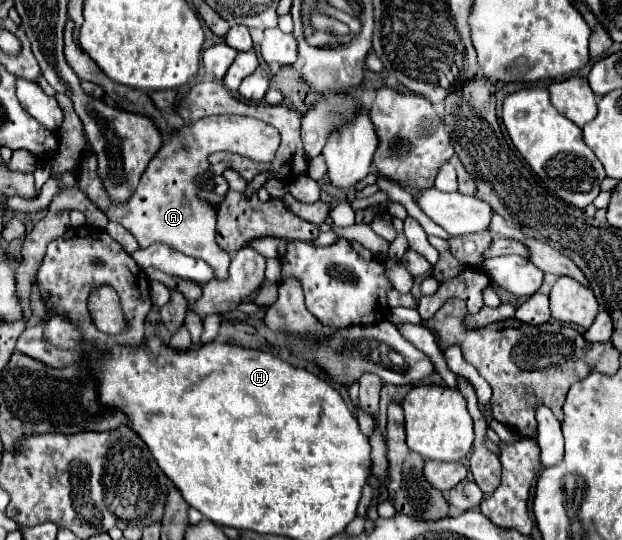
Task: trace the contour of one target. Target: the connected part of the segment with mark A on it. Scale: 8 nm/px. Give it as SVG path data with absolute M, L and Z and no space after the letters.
M207 116L191 126L183 126L169 138L163 138L163 146L159 154L149 162L135 196L131 196L125 204L113 204L107 192L101 186L97 176L97 158L89 154L89 158L81 160L77 166L77 184L91 198L91 202L101 208L109 220L125 224L125 228L137 238L141 248L147 248L153 242L163 242L187 256L205 260L217 280L225 280L231 256L221 250L215 242L215 206L197 198L199 188L195 186L195 176L209 168L207 156L217 150L231 150L241 156L249 156L259 162L271 162L279 148L279 132L257 118L249 116Z

